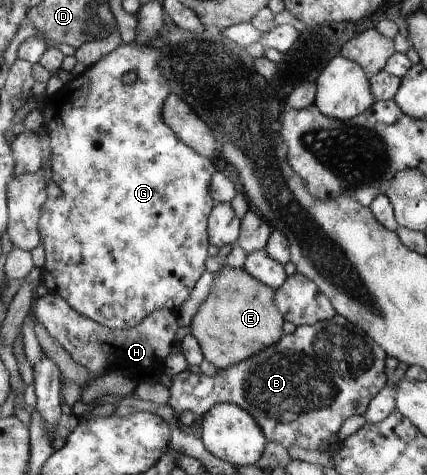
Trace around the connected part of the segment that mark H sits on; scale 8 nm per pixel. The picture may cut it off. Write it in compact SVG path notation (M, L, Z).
M54 292L42 297L36 296L33 299L31 312L36 323L46 328L46 332L68 352L71 359L76 364L84 366L94 376L100 376L104 370L111 371L110 366L117 366L124 375L132 376L138 382L146 374L160 375L165 366L164 360L170 354L178 352L174 344L178 332L178 320L170 310L166 310L166 306L153 310L134 328L118 330L106 328L90 317L76 312L64 297Z

